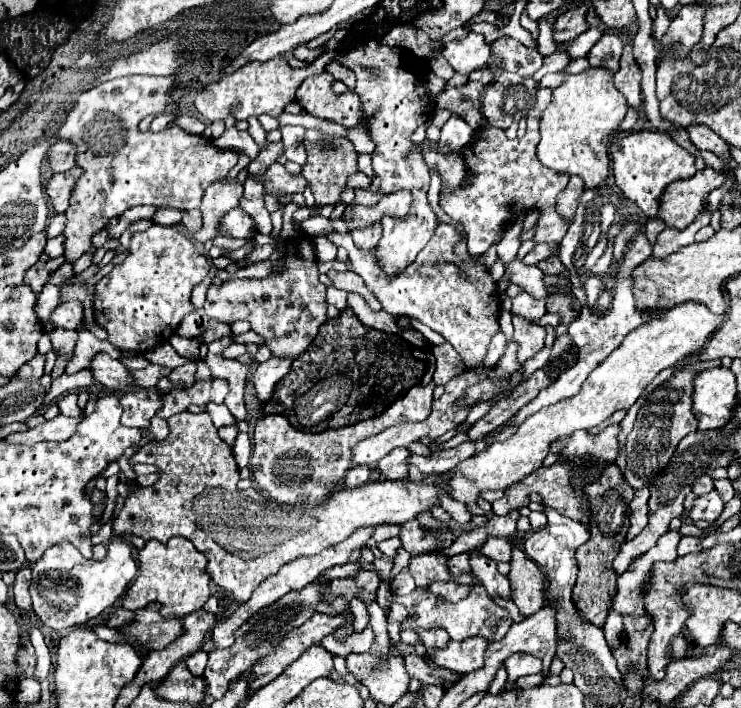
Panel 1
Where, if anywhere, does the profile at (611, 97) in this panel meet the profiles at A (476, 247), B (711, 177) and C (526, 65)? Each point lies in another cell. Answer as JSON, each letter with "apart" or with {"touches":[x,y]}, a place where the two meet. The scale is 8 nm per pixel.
{"A":{"touches":[540,139]},"B":"apart","C":"apart"}

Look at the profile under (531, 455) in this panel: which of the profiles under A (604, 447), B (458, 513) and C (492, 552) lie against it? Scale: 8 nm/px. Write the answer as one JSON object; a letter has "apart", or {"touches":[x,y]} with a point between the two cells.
{"A":{"touches":[566,437]},"B":{"touches":[462,503]},"C":"apart"}

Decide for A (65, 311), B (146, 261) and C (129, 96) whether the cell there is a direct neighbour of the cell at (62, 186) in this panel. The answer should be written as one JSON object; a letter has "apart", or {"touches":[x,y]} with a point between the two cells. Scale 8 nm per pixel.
{"A":"apart","B":"apart","C":{"touches":[74,185]}}

